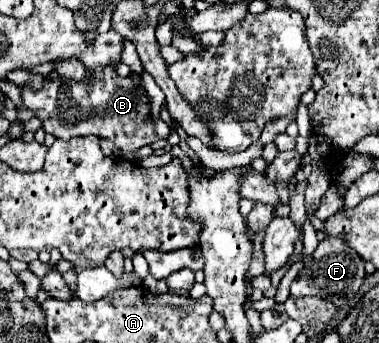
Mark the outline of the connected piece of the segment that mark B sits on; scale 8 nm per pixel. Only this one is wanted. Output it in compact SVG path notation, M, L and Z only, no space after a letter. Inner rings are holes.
M102 67L94 73L94 83L86 85L86 101L82 101L82 85L68 77L46 79L42 91L32 91L28 87L22 89L24 105L42 119L42 129L46 133L56 135L58 139L80 137L80 135L98 135L110 139L122 157L136 153L140 147L150 145L158 139L168 139L172 129L164 121L146 121L150 113L148 101L144 101L144 93L132 85L130 77L118 77L112 67Z

